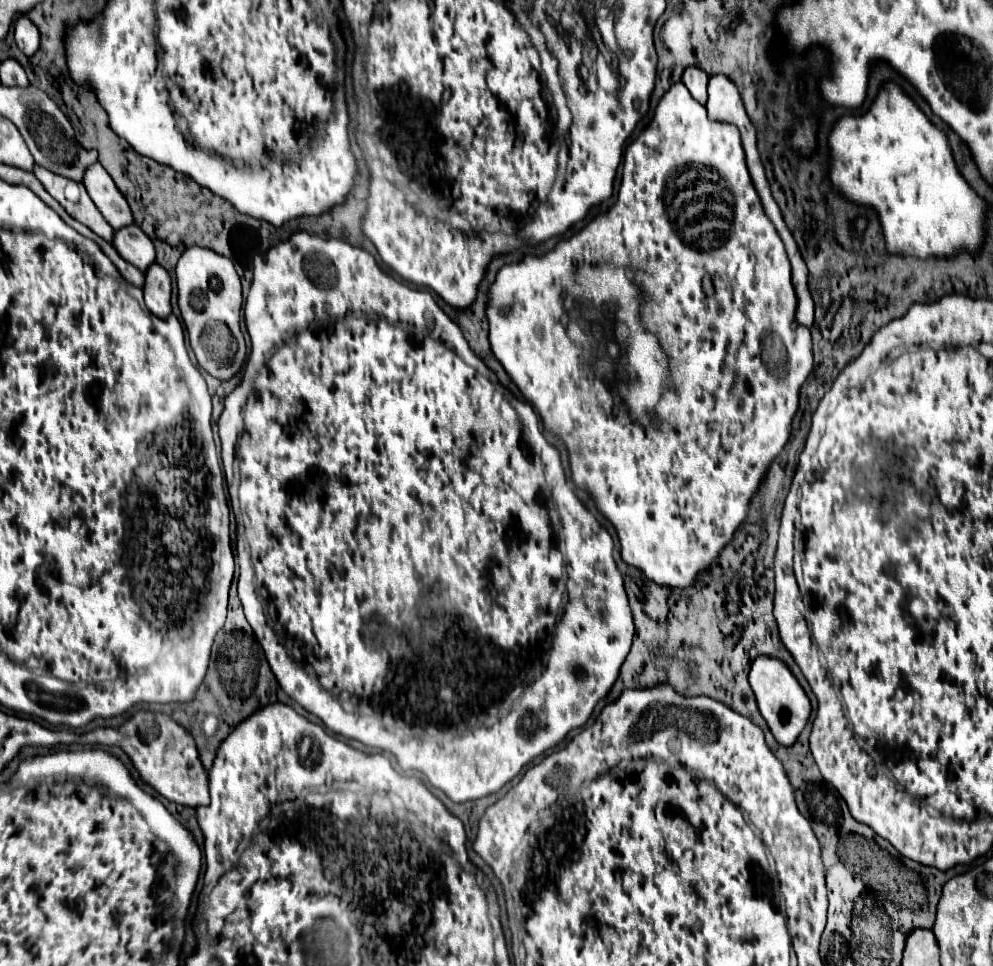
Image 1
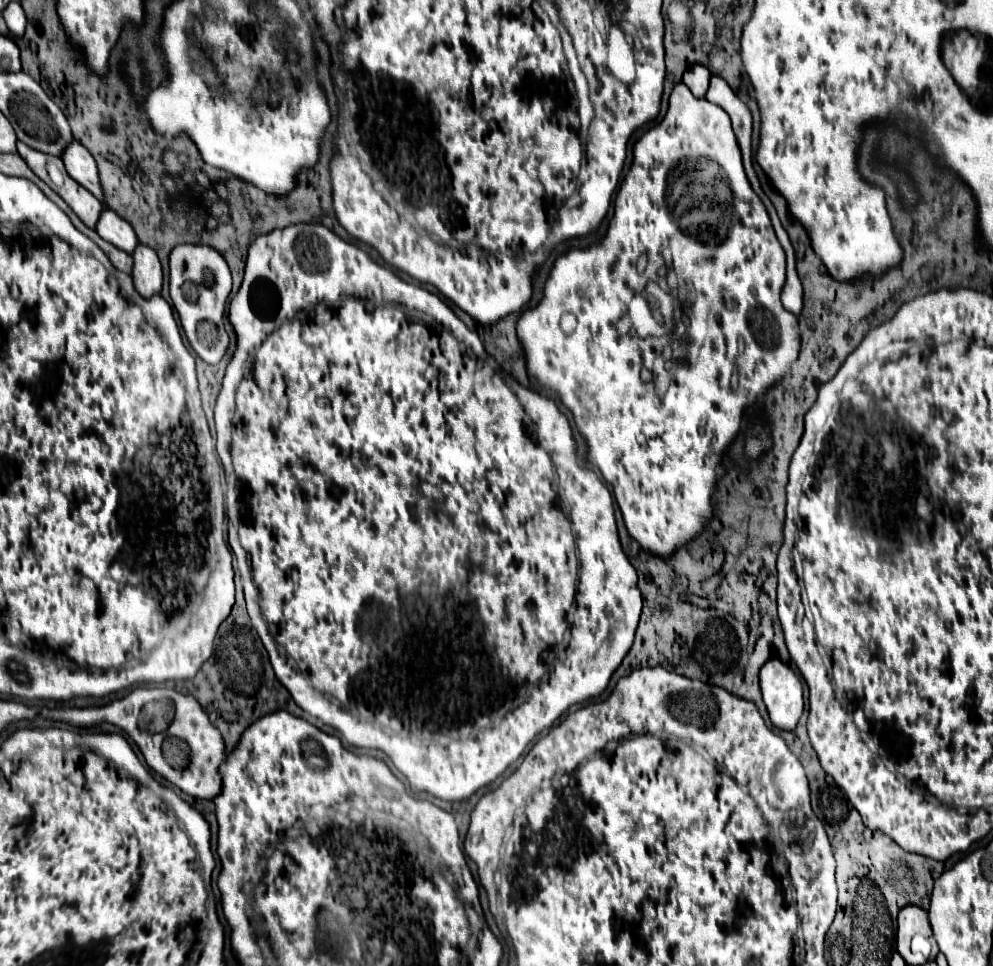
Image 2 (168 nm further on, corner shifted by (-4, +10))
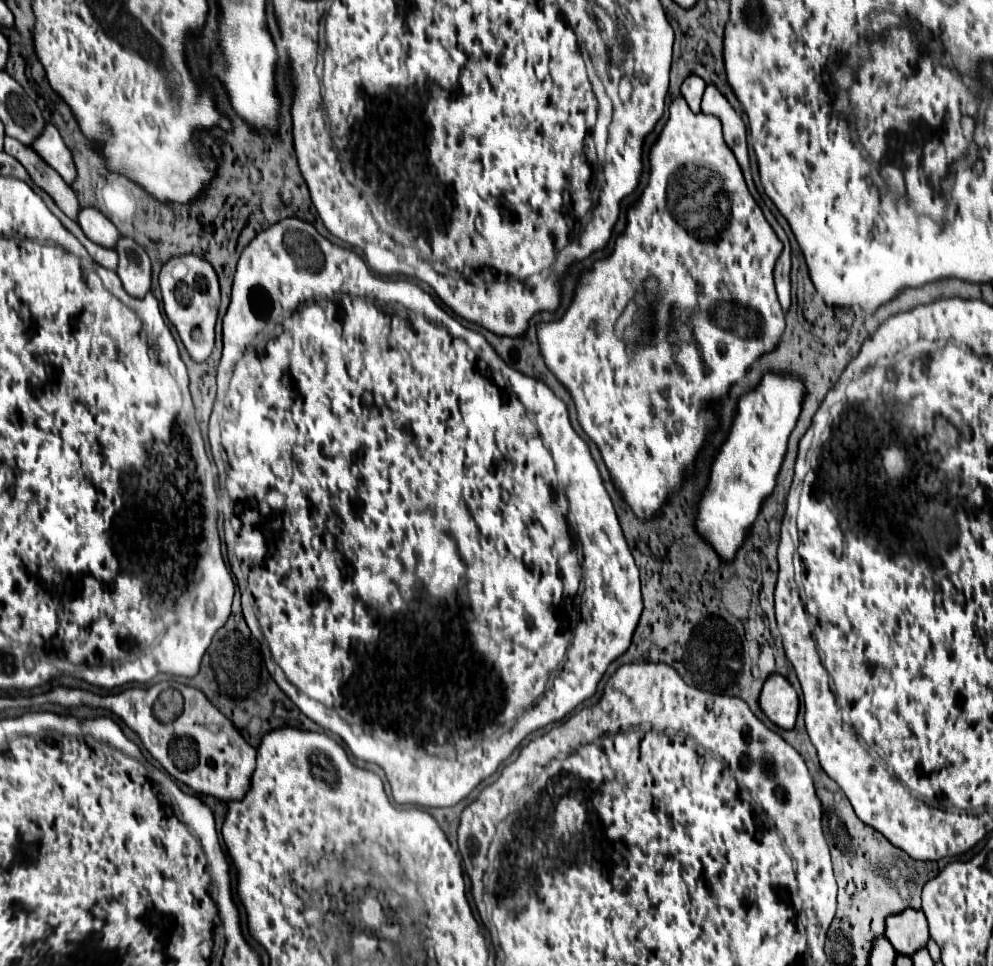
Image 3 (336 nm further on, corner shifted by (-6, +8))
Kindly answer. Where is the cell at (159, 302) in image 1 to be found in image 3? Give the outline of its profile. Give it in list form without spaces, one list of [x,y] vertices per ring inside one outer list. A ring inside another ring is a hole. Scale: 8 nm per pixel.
[[[124,236],[116,244],[116,252],[120,256],[116,274],[120,276],[126,292],[134,298],[144,298],[152,284],[152,264],[146,250],[132,238]]]

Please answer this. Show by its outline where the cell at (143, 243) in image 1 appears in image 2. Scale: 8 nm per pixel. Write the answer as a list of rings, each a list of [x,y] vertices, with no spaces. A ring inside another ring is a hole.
[[[112,210],[100,212],[96,232],[100,234],[100,238],[104,238],[106,242],[112,242],[116,248],[120,248],[128,254],[132,254],[132,250],[138,244],[138,238],[136,238],[132,226]]]

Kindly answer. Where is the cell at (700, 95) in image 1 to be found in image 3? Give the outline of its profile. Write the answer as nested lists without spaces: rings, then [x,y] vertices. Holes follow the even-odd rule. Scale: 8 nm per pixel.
[[[696,74],[688,76],[684,80],[684,84],[682,84],[682,96],[686,98],[686,102],[690,104],[690,108],[694,112],[700,112],[700,102],[702,102],[704,88],[706,88],[706,82],[700,76],[696,76]]]

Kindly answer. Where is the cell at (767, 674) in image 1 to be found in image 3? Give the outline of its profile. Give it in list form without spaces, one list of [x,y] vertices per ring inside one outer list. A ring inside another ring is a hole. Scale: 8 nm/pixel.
[[[770,674],[764,682],[762,694],[760,694],[760,706],[764,714],[780,728],[792,730],[796,724],[800,700],[790,684],[790,680],[782,674]]]

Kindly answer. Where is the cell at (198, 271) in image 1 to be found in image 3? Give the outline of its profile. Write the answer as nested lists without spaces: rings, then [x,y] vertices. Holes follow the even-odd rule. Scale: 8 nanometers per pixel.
[[[184,254],[170,258],[160,270],[162,304],[168,320],[174,324],[182,344],[196,362],[206,362],[214,350],[214,328],[220,306],[220,282],[214,266],[196,254]]]

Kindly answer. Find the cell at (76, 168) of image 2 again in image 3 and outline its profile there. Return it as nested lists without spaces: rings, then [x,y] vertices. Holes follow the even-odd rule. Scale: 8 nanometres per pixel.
[[[48,124],[46,132],[42,132],[42,136],[32,144],[32,148],[58,172],[62,174],[62,178],[66,180],[66,184],[72,184],[78,178],[76,166],[74,166],[74,158],[70,148],[64,144],[60,132]]]

